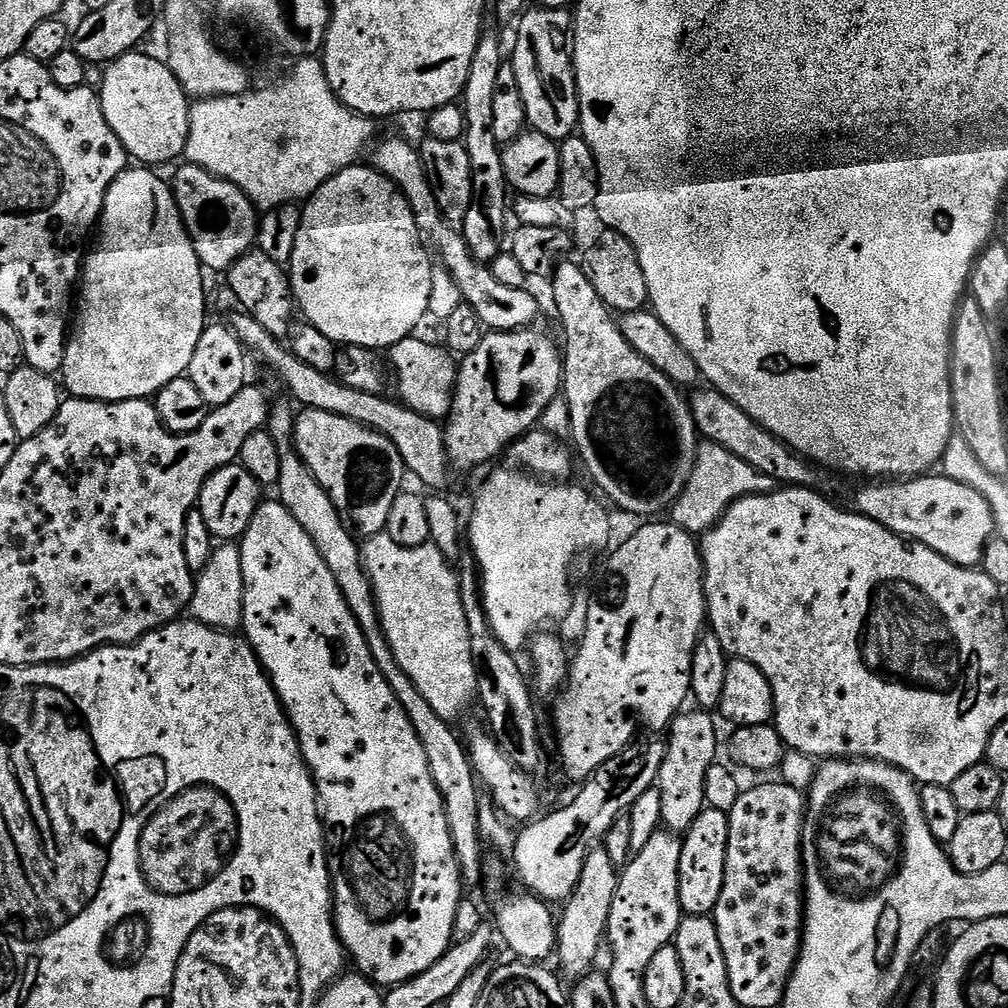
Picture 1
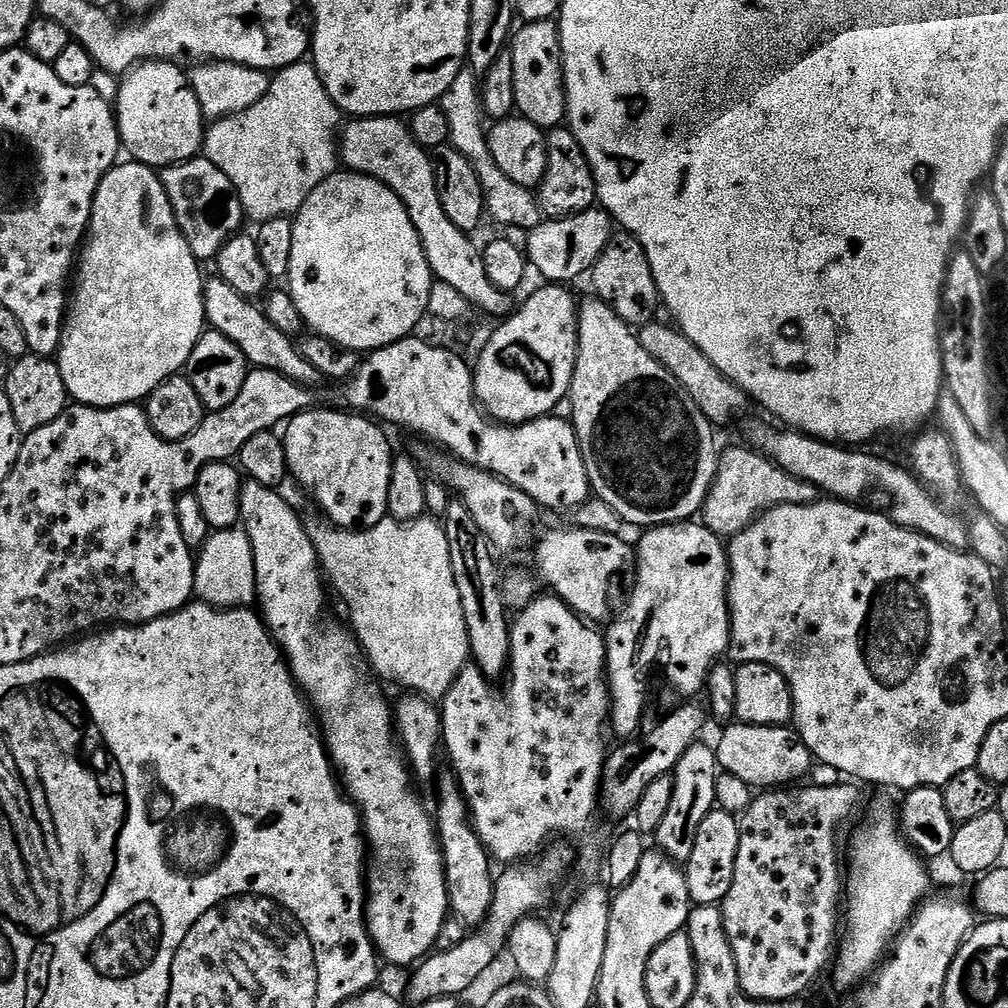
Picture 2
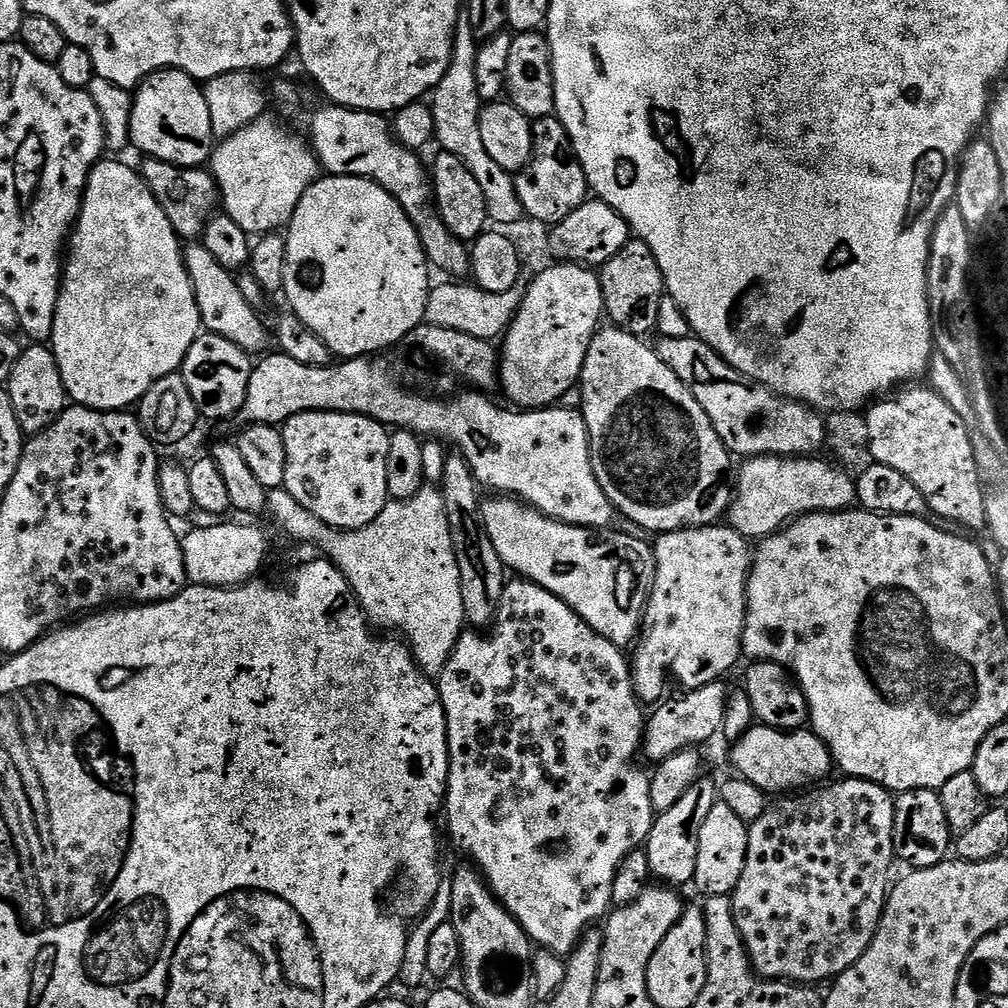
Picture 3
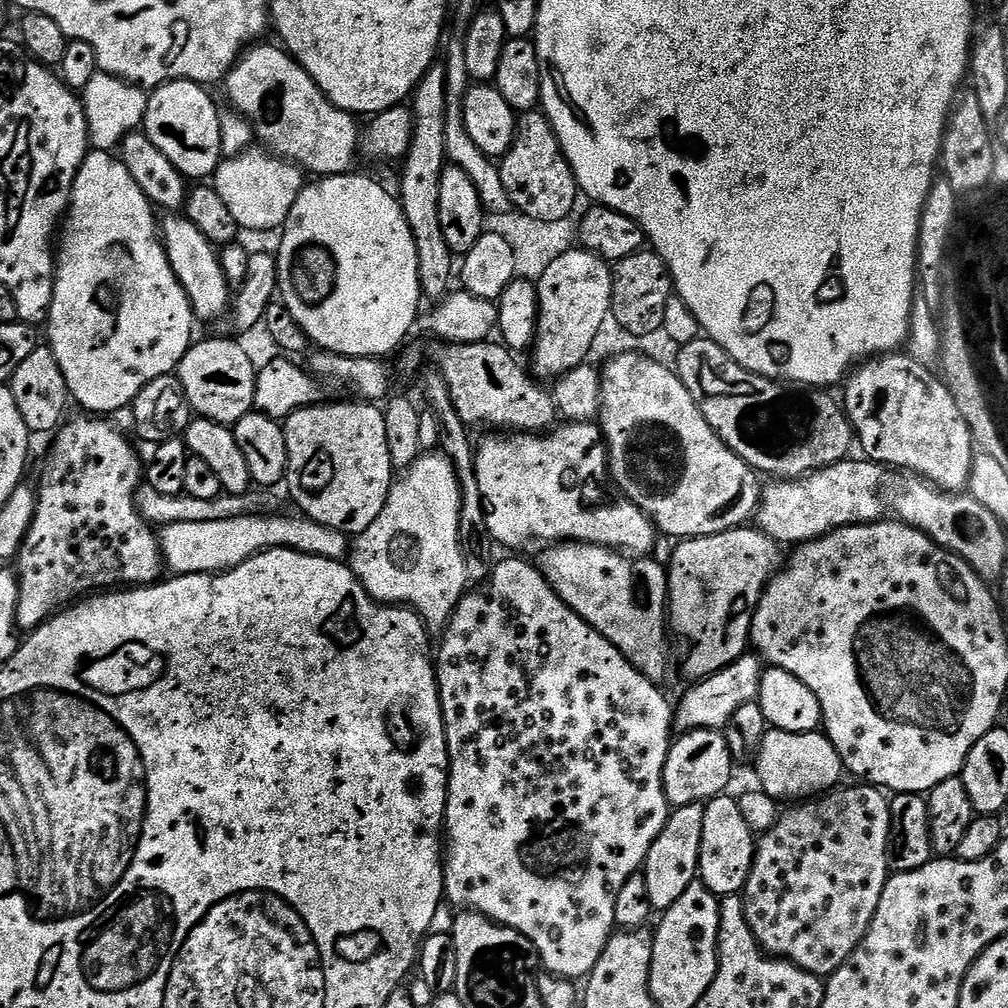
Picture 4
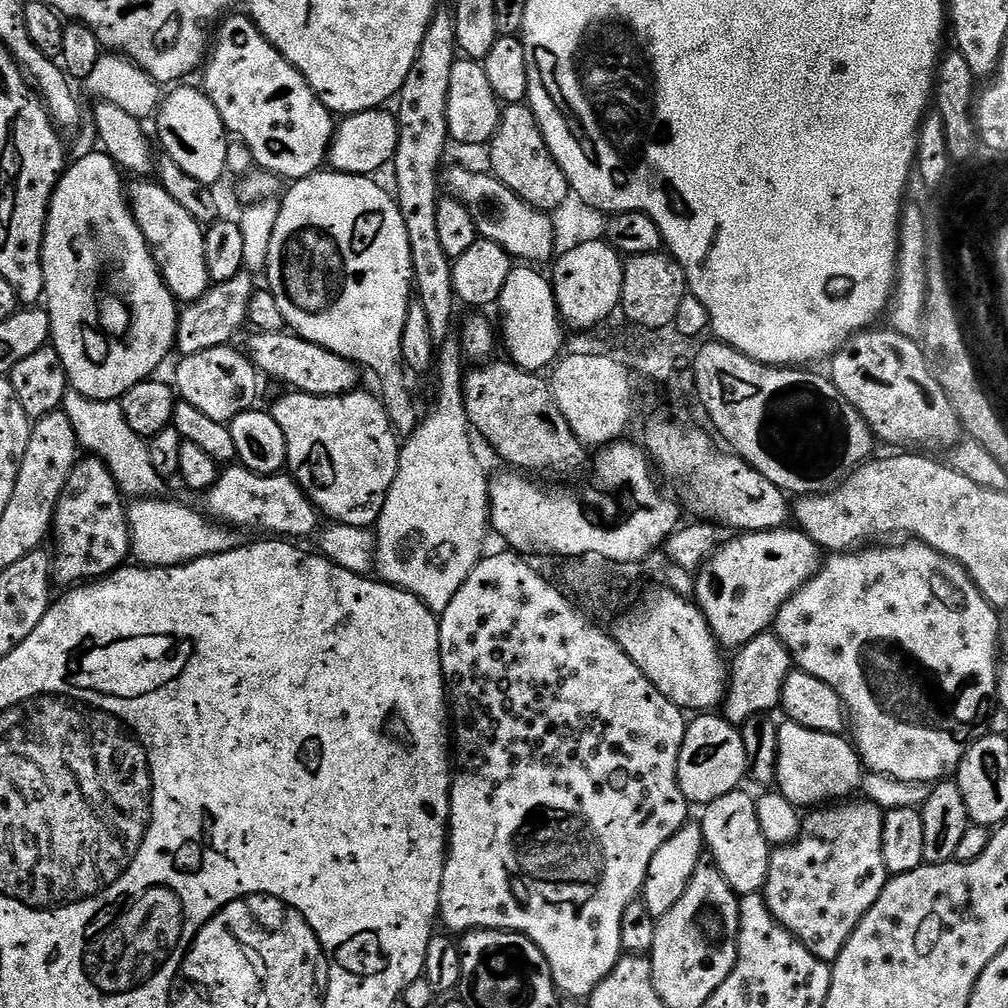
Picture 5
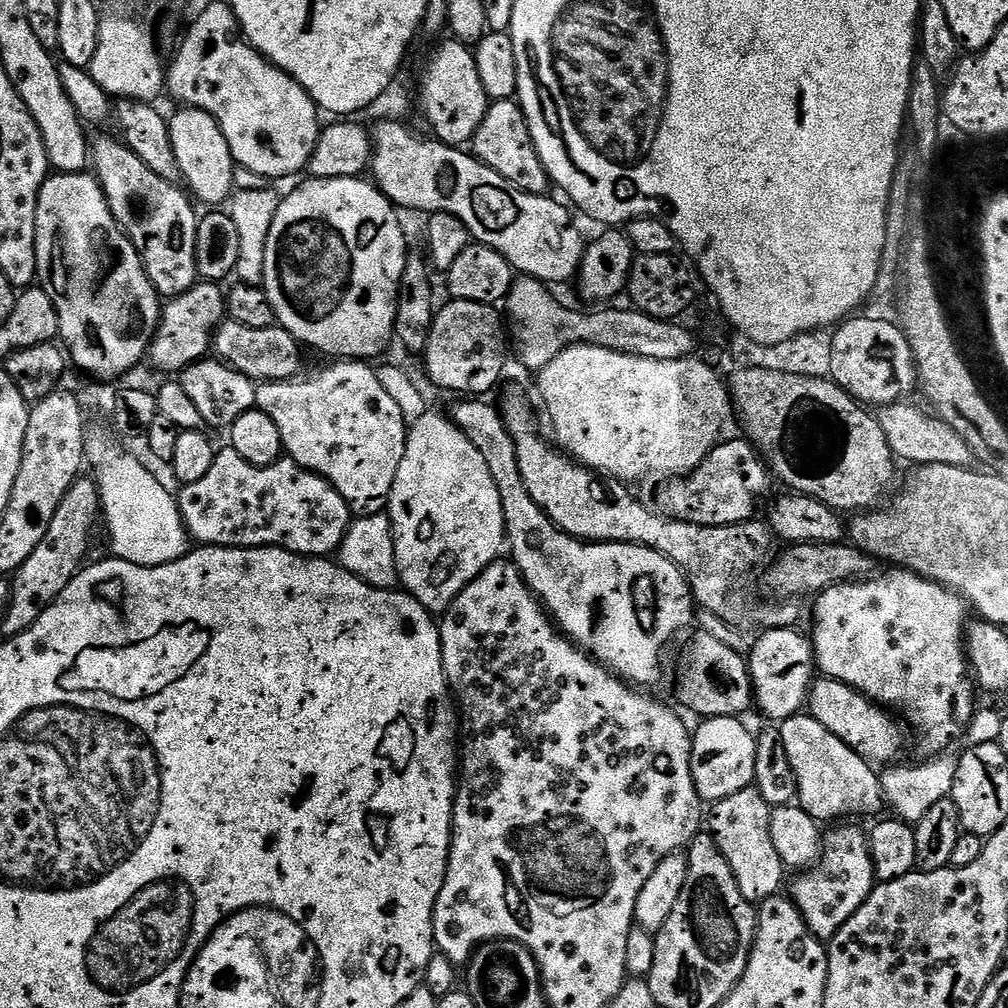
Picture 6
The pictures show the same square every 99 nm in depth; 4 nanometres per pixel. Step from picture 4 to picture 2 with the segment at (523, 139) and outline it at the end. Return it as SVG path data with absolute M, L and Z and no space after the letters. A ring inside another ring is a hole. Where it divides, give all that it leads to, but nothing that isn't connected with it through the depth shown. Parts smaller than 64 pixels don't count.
M561 126L553 128L546 135L546 172L542 182L535 189L537 202L543 215L549 220L559 216L576 216L597 207L596 179L590 162L571 128Z

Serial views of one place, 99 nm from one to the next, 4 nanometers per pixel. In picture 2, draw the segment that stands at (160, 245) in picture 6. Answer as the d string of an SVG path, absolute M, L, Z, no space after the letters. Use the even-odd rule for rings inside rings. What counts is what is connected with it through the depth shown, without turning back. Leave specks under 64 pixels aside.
M213 278L205 283L204 318L211 331L220 332L226 338L230 338L230 342L234 342L234 346L242 350L252 368L269 368L305 386L316 386L316 383L321 383L322 378L318 370L314 370L314 366L310 366L310 362L302 358L297 341L282 334L282 330L278 330L278 326L274 326L274 322L266 318L263 307L249 302L225 280Z

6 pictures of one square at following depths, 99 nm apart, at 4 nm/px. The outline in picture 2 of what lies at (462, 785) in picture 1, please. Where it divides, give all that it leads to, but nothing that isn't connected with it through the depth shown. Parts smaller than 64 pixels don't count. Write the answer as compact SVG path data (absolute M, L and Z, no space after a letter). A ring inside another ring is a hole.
M445 770L439 773L436 784L436 808L434 823L436 834L440 838L440 849L444 855L444 873L451 915L466 926L479 926L488 916L494 898L496 881L494 879L494 861L488 854L488 847L478 838L472 827L472 814L468 811L468 799L455 772Z

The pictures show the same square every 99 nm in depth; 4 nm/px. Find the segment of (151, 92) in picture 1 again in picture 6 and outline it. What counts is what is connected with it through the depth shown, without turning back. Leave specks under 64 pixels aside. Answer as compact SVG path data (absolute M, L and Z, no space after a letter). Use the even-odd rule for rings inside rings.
M184 106L179 110L181 112L171 113L168 129L170 142L174 142L174 154L178 157L183 183L197 201L200 199L204 204L212 204L208 206L223 205L220 203L224 199L227 201L233 195L236 168L224 131L220 129L214 117L202 110L191 106Z

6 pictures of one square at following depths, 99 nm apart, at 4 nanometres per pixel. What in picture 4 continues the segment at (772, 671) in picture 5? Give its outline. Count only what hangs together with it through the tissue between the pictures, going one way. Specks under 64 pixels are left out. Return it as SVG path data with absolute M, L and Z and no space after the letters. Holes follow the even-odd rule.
M756 654L739 656L730 666L718 670L712 676L705 676L674 708L674 728L677 733L697 732L700 728L727 729L730 718L742 706L753 703L760 694L760 679L765 670L761 657Z

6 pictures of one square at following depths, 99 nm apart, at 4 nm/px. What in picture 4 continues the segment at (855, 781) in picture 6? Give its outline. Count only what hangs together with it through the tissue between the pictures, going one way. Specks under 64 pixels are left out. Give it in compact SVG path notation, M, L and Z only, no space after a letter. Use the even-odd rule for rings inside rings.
M777 728L765 734L760 753L754 761L755 768L756 776L760 779L759 787L778 802L804 802L827 794L841 783L840 775L846 772L838 750L823 731L794 734Z

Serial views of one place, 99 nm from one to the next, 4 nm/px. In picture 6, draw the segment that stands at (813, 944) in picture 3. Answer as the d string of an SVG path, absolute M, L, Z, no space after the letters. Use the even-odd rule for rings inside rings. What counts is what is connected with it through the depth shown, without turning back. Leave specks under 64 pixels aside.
M836 826L832 833L825 835L822 840L822 855L819 861L812 865L811 868L801 871L799 873L800 876L796 881L792 884L792 892L790 891L790 899L793 903L796 904L796 908L802 914L802 918L806 922L806 926L809 930L811 930L814 935L822 941L830 942L836 935L838 934L838 930L842 930L842 926L846 926L846 922L849 918L852 917L853 914L857 910L859 910L864 903L866 902L866 898L870 898L870 894L872 893L872 889L876 887L878 881L876 879L876 871L874 870L874 862L872 861L872 851L870 850L870 846L868 845L869 833L867 831L864 832L860 828L840 828L844 826Z

